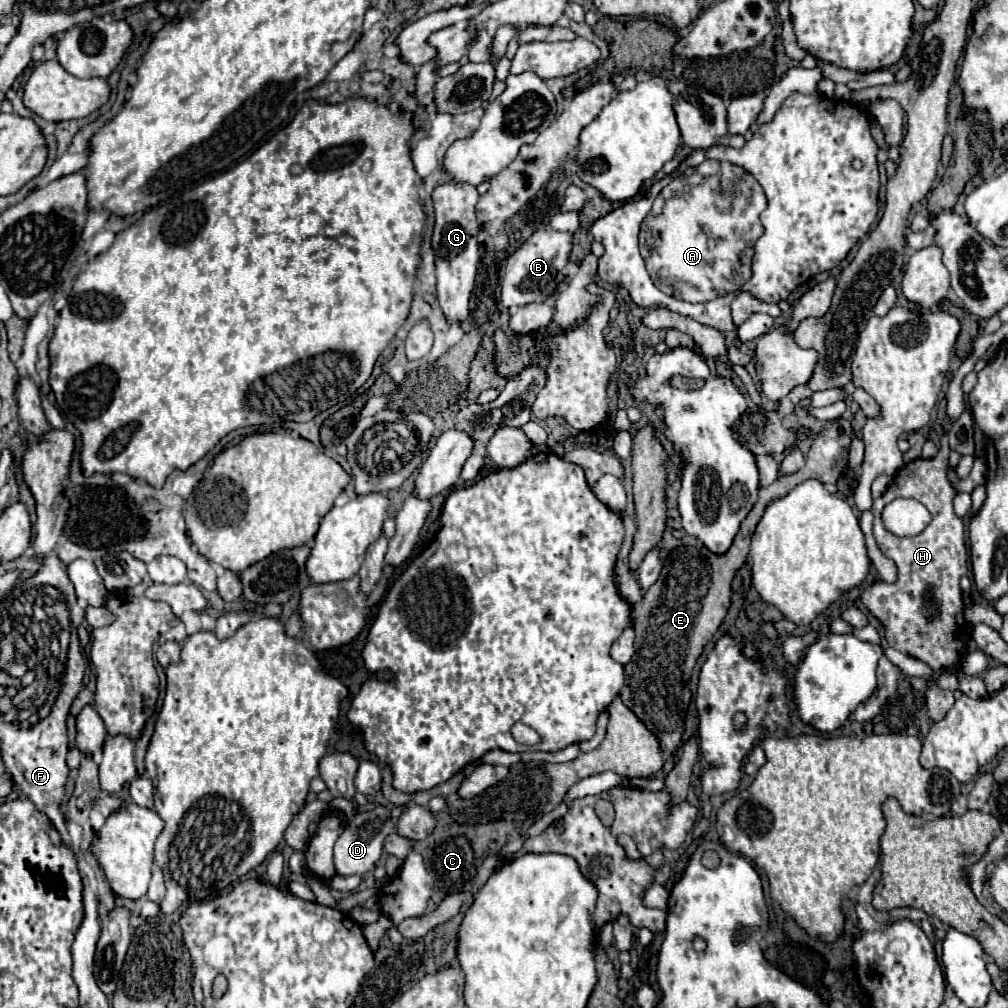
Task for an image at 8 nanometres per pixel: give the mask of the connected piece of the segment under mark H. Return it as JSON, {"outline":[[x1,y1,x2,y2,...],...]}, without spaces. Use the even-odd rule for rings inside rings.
{"outline":[[948,430,940,436,940,452,942,458,922,459,917,458,904,466,894,478,888,490,874,500,872,514,874,514,874,538,878,542,878,548,896,562,898,566,898,580,894,584,874,582,874,586,866,588,862,594,862,604,868,608,868,612,880,620,884,626,884,638,888,646,894,650,908,654,916,660,922,660,928,664,934,674,930,678,912,678,906,676,906,680,920,690,926,696,926,708,930,722,940,722,946,716,946,710,954,704,954,696,948,690,942,690,938,686,938,678,944,672,954,672,962,666,962,656,968,650,968,640,972,636,972,626,964,618,964,598,960,588,960,578,968,572,968,554,964,544,964,524,952,510,952,498,956,490,946,480,946,452,948,452],[900,486,904,488,918,488,918,492,900,492],[896,498,914,498,922,502,928,512,932,514,930,526,918,536,896,536,888,532,882,524,882,510,886,504,890,504]]}

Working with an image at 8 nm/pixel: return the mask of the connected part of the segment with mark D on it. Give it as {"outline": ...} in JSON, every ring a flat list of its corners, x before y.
{"outline":[[376,806,368,812,358,812,356,816,348,818,346,828,342,832,342,836,336,840,334,846,334,864,340,876,350,876,350,874,366,874,370,870,374,870,376,862,382,856,382,846,384,840,396,832,396,818,392,818,392,806]]}

